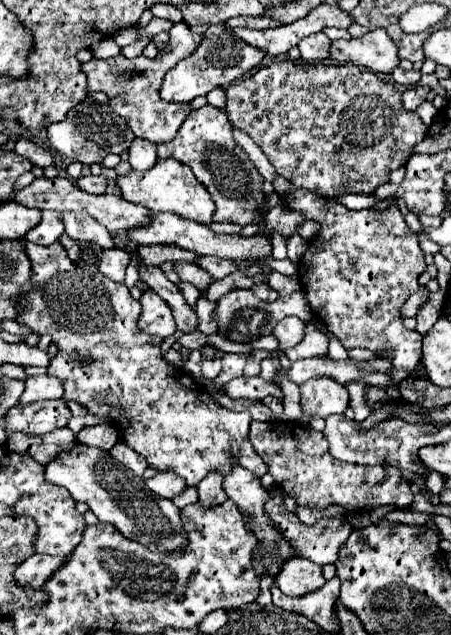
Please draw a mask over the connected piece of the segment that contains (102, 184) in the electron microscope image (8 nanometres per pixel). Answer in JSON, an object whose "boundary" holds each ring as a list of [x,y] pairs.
{"boundary":[[[81,176],[77,180],[77,186],[89,194],[101,194],[107,190],[107,178],[105,176]]]}

